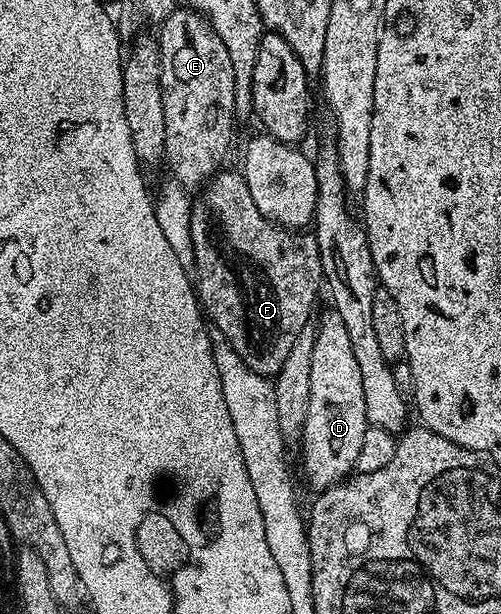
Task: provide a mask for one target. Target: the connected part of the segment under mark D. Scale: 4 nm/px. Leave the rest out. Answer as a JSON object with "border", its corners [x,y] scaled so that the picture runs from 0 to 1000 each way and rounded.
{"border":[[[653,507],[631,534],[631,565],[623,572],[623,637],[599,720],[611,783],[627,800],[641,800],[661,796],[709,769],[707,756],[731,718],[735,687],[727,669],[727,624],[719,624],[719,598],[685,521],[675,510]]]}

